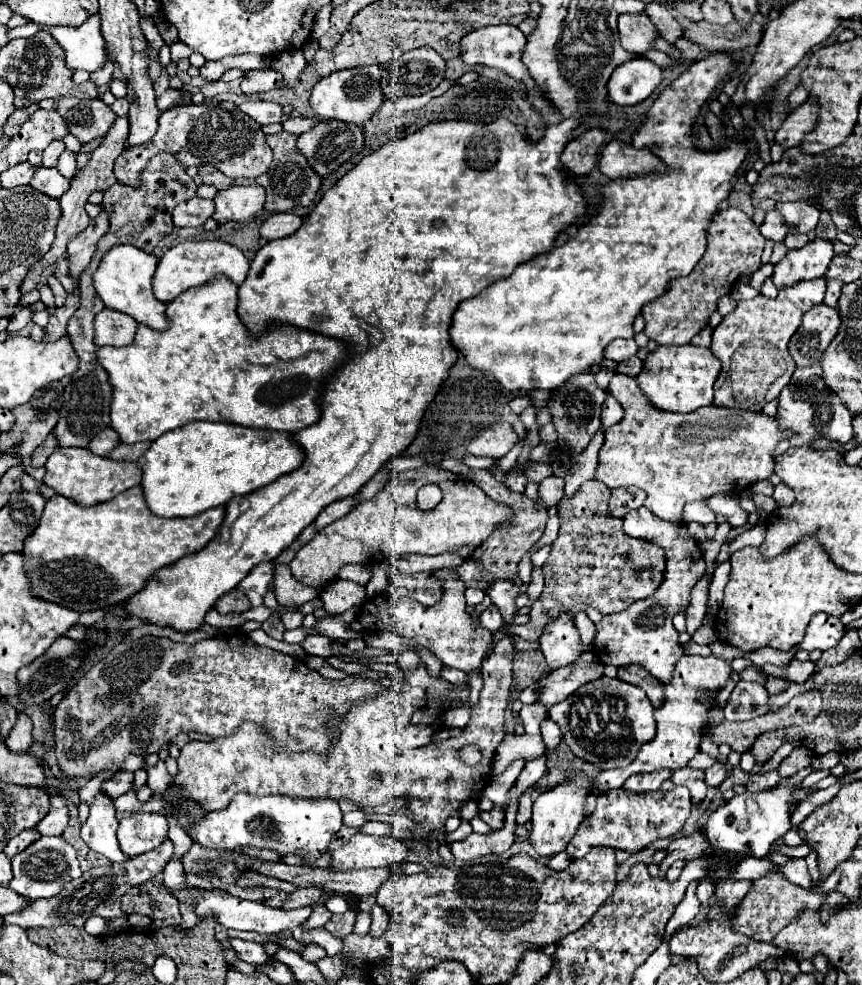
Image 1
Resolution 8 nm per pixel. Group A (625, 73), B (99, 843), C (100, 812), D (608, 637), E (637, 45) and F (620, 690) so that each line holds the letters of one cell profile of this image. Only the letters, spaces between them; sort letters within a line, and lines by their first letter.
A
B C
D
E
F

